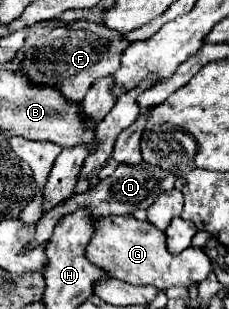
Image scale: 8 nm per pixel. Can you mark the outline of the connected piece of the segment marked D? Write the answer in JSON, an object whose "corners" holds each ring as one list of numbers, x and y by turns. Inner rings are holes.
{"corners":[[143,162,141,166,123,166,123,164,119,164,117,170,115,170,109,178,105,178,105,180,101,180,97,186,89,188,87,194,85,194,85,192,83,192,83,194,73,194,71,200,61,202,61,204,57,204,55,208,43,212,41,220,37,222,37,232,35,232,35,240,31,242,31,246,49,242,49,238,51,238,55,226,59,224,59,220,61,220,65,214,75,212,75,210,81,208,81,206,87,206,87,208,91,210,93,218,97,218,97,216,107,216,107,214,133,214,133,212,139,210,139,208,145,208,145,210,147,210,147,208,157,200,159,192,167,192,167,190,173,188,175,180,177,180,177,176,175,176,173,172,169,172,169,170,159,170,159,166,151,166,151,164,147,164,147,162]]}

